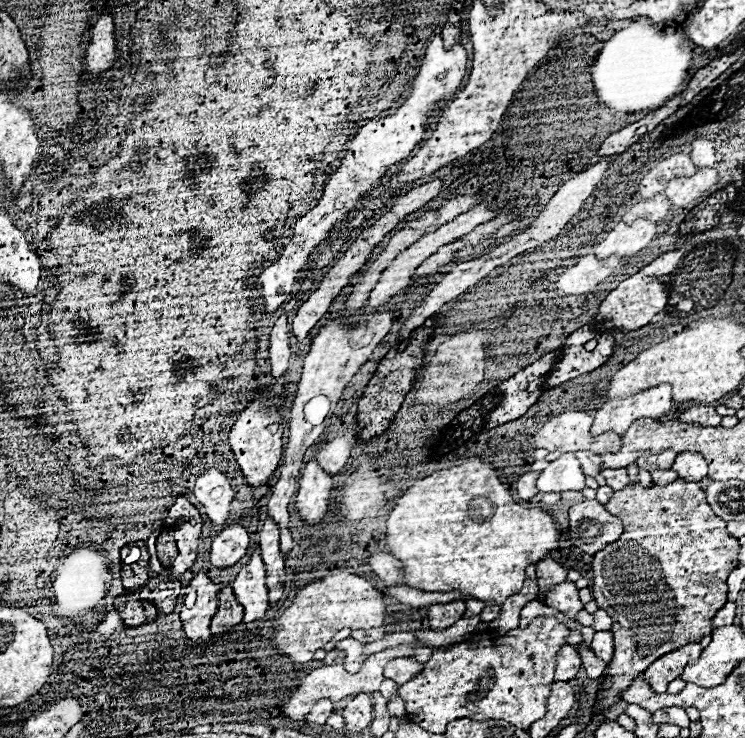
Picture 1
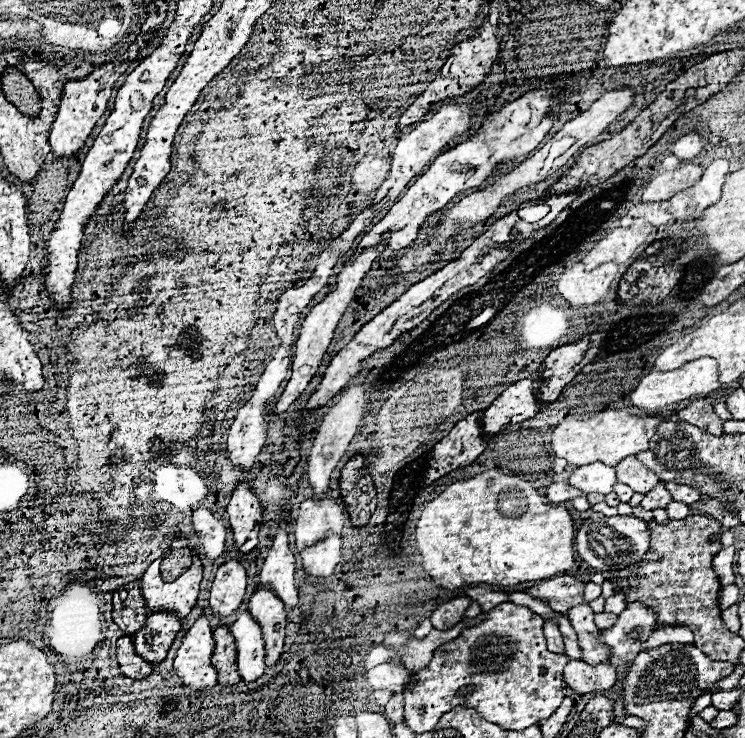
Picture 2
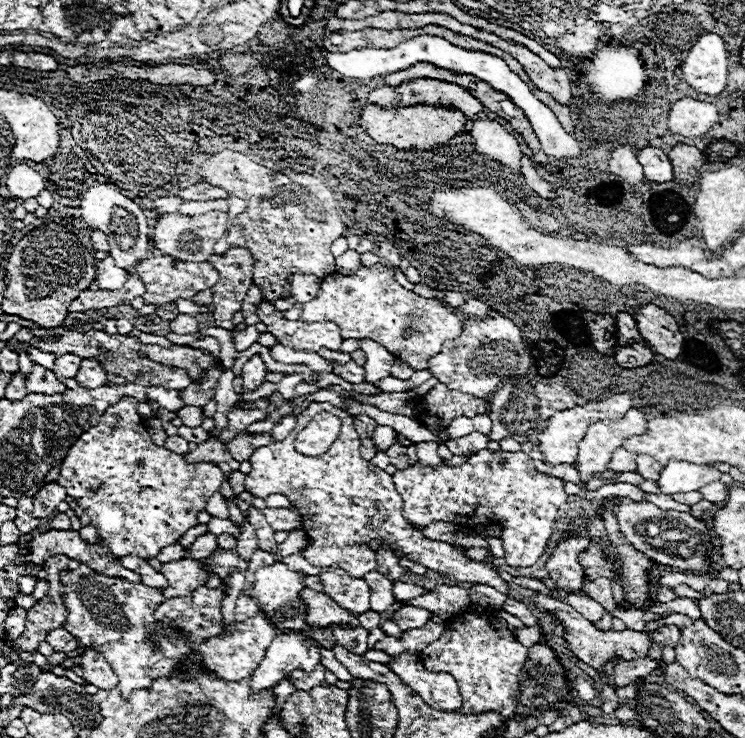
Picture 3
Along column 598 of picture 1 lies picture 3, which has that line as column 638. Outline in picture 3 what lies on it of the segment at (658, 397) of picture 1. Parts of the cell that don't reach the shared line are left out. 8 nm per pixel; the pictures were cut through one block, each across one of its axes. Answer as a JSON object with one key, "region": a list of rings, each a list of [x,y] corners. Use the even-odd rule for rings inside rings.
{"region":[[[630,408],[618,420],[600,420],[588,428],[584,440],[580,442],[578,470],[582,480],[590,480],[594,472],[608,470],[614,448],[622,446],[628,436],[644,432],[646,414],[638,408]]]}

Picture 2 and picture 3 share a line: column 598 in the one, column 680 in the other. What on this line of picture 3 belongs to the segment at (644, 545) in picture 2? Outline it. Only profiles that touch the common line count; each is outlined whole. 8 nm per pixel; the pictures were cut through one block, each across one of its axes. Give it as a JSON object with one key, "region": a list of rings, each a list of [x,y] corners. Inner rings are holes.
{"region":[[[622,498],[622,504],[616,508],[616,518],[620,524],[622,536],[640,552],[656,560],[658,564],[672,566],[678,570],[694,570],[694,572],[714,572],[712,564],[712,532],[710,528],[694,518],[688,512],[664,512],[650,502],[632,502],[630,498]]]}

